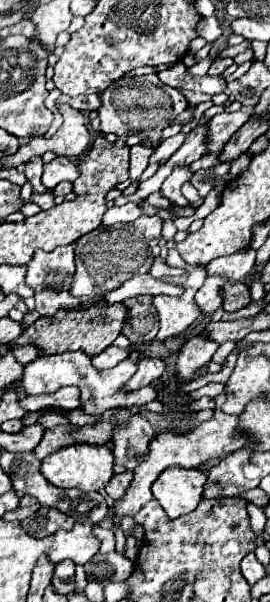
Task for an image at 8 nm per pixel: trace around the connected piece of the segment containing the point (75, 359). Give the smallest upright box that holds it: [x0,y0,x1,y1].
[22,352,156,414]

